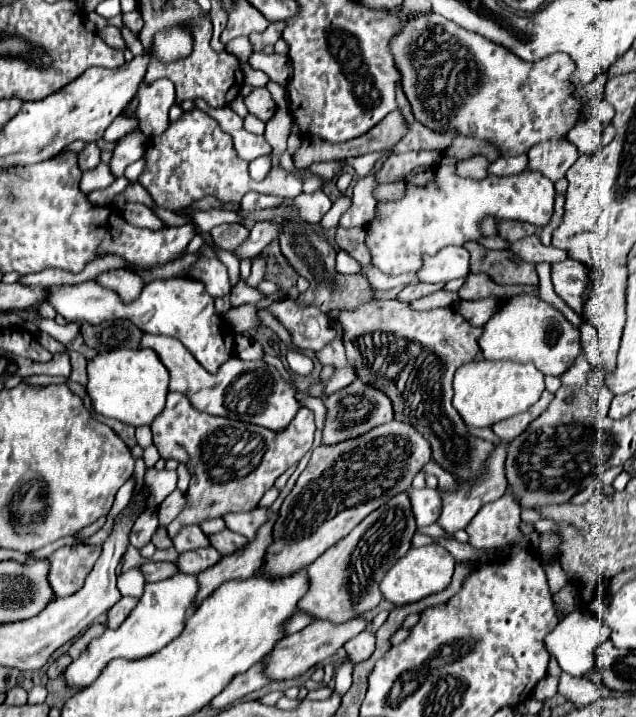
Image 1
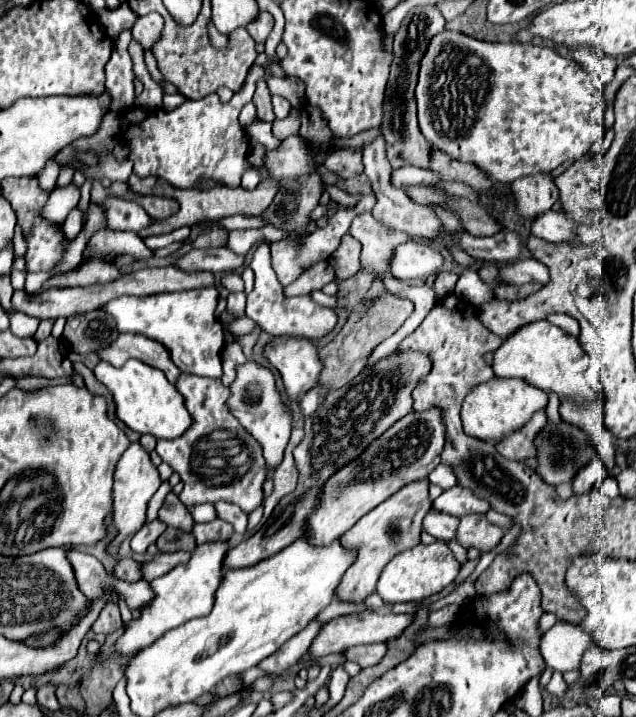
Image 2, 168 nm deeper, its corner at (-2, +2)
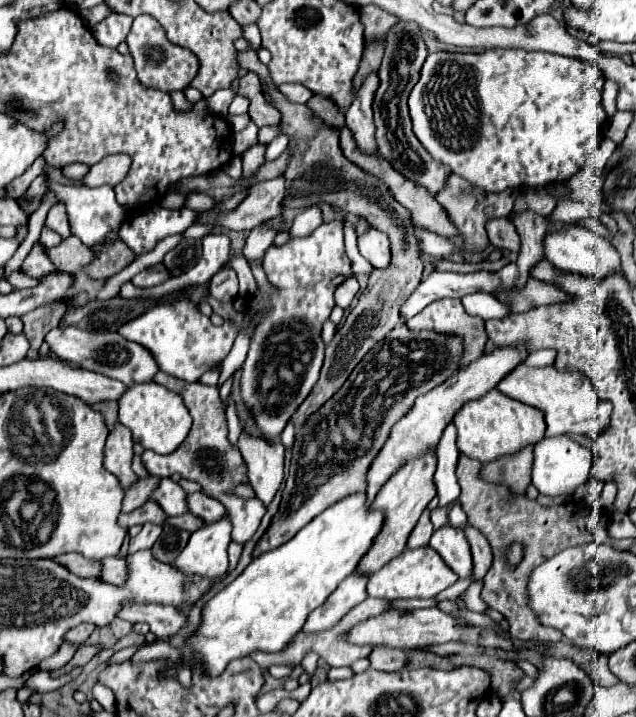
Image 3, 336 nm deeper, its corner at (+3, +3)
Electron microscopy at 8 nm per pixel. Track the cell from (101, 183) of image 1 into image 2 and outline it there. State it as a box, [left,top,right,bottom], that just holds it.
[41,183,79,223]

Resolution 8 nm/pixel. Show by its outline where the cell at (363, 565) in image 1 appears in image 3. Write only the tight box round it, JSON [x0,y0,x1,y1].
[358,450,436,576]

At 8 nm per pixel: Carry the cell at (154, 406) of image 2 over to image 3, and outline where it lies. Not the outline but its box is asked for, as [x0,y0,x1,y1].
[118,382,192,454]

